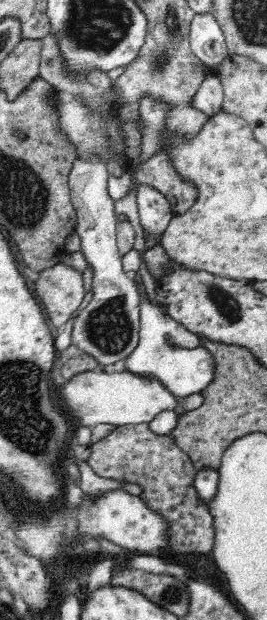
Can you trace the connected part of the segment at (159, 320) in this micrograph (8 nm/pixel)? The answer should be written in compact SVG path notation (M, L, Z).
M141 290L140 317L143 334L141 334L141 344L137 346L137 350L129 358L129 370L159 377L165 383L165 386L179 398L193 396L193 394L203 394L217 380L217 377L215 377L217 376L217 359L213 358L213 355L205 346L199 346L195 349L177 346L177 350L167 348L164 344L168 337L163 332L165 330L163 328L163 316L165 314L149 300L147 292Z

